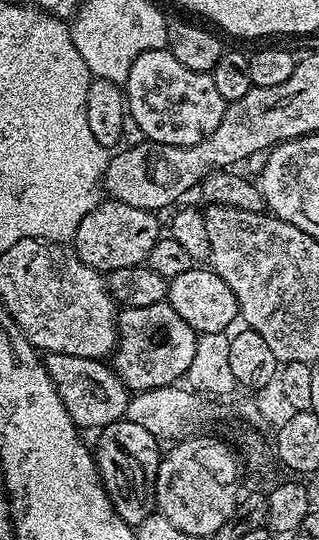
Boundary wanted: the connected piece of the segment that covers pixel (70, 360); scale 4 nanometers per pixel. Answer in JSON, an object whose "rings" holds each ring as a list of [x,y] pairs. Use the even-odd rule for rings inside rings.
{"rings":[[[50,352],[43,361],[50,374],[50,382],[54,382],[54,390],[58,390],[58,398],[62,398],[62,406],[66,406],[77,428],[99,430],[127,417],[130,389],[116,377],[116,369],[104,360]]]}

